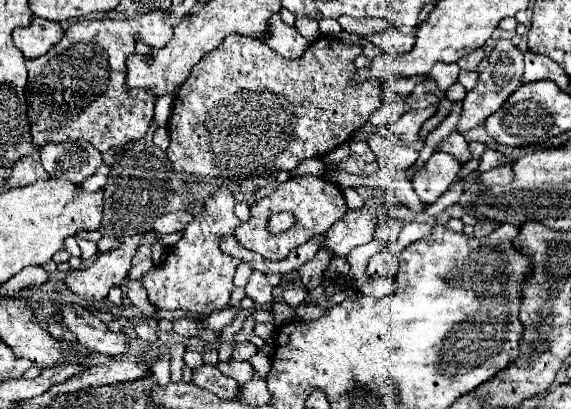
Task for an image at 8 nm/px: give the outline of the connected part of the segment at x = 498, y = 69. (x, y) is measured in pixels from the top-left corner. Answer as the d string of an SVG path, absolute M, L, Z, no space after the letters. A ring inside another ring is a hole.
M498 42L496 48L492 50L490 58L488 58L488 68L480 74L480 80L478 80L478 86L474 90L470 90L466 94L466 98L462 100L462 114L460 114L460 120L458 120L458 128L456 132L464 134L480 124L484 124L484 120L494 114L502 102L520 86L520 78L522 78L522 72L524 72L524 56L518 48L514 48L512 44L506 46L506 42Z

